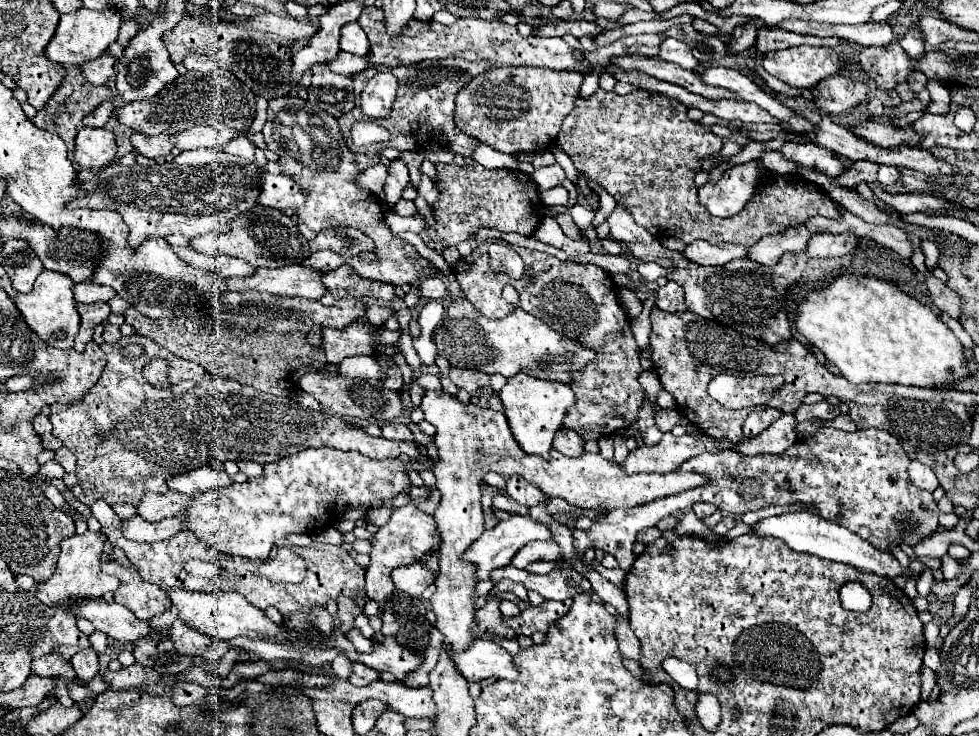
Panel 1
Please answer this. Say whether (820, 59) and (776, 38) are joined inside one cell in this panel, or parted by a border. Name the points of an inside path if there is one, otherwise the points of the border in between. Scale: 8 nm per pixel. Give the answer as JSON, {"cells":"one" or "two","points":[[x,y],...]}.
{"cells":"two","points":[[763,55],[768,54],[768,52],[776,52],[776,50],[786,50],[786,48],[792,48],[792,46],[835,48]]}

